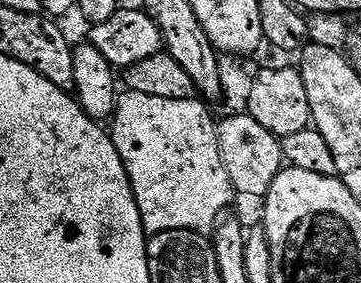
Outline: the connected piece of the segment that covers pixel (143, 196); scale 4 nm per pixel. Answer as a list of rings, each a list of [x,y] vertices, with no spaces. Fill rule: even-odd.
[[[126,90],[118,98],[117,110],[111,120],[113,143],[125,162],[141,210],[141,220],[145,222],[145,230],[150,236],[167,233],[171,229],[208,232],[218,226],[217,218],[235,199],[233,181],[221,152],[218,120],[213,120],[213,111],[198,99],[169,100],[131,90]]]

